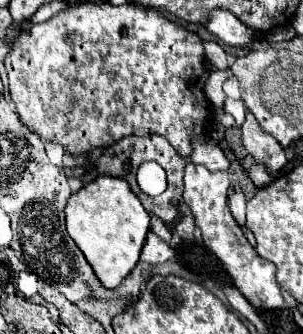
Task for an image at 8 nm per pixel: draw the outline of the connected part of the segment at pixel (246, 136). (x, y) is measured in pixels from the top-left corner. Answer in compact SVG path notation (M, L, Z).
M247 112L247 118L241 126L241 138L245 150L255 158L255 162L263 164L271 174L285 168L287 156L283 148L277 144L277 140L273 140L273 136L263 132L263 128L257 124L251 112Z

